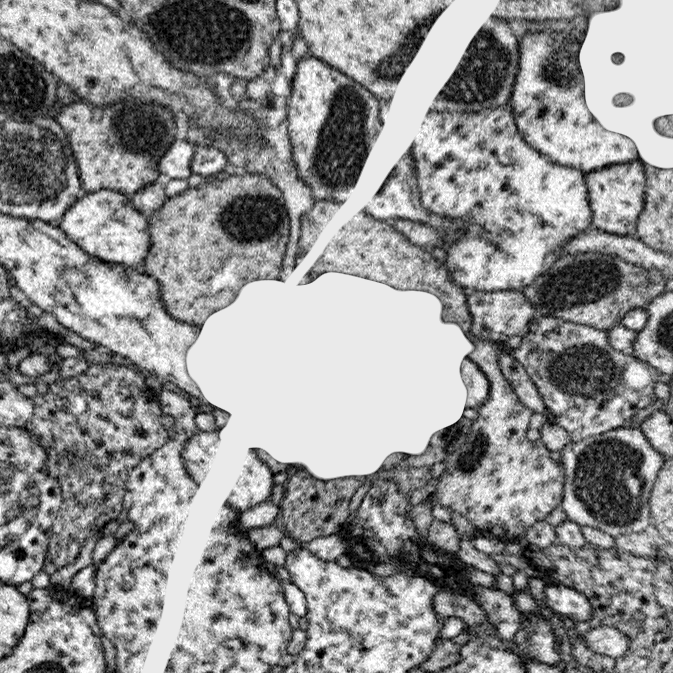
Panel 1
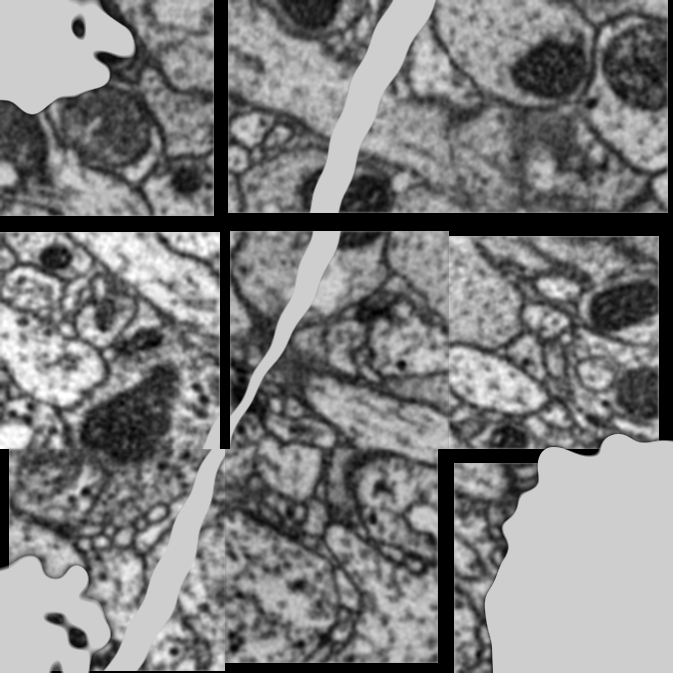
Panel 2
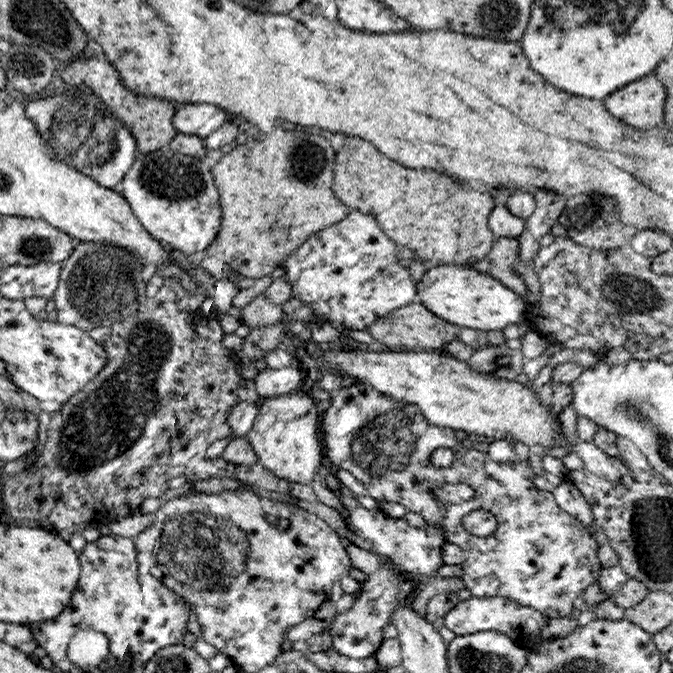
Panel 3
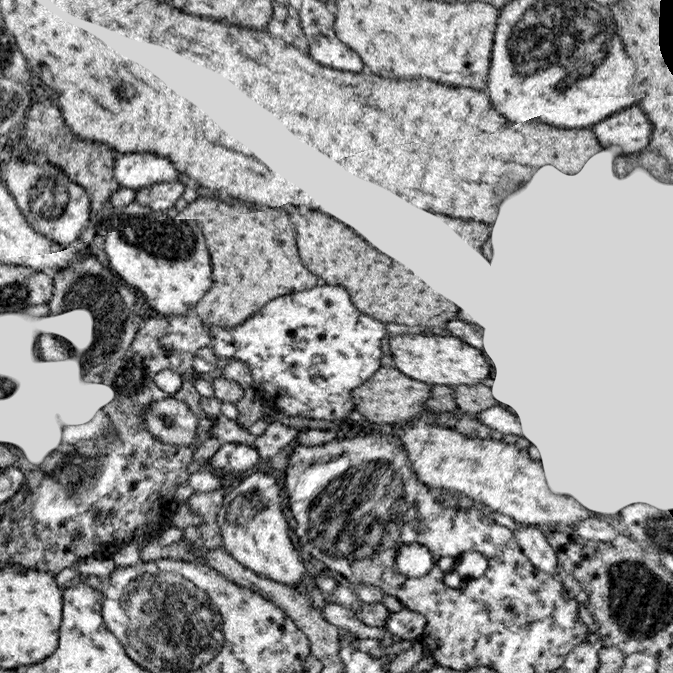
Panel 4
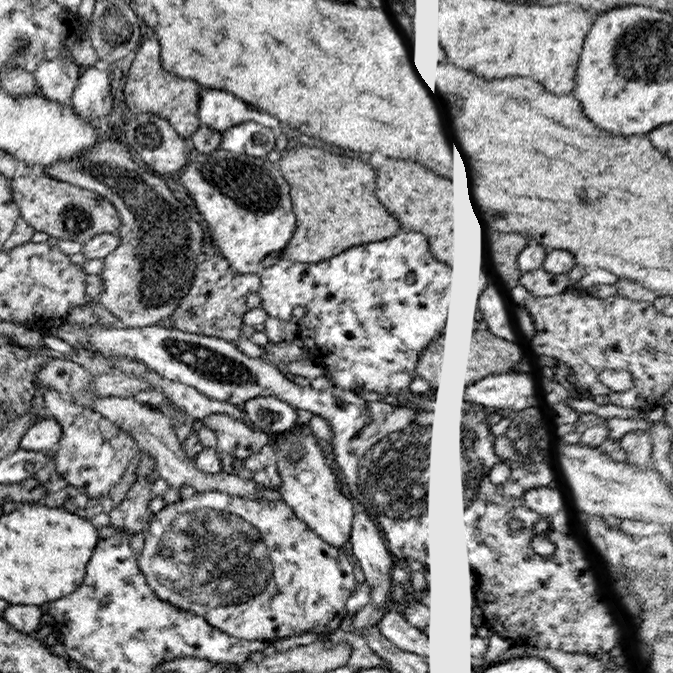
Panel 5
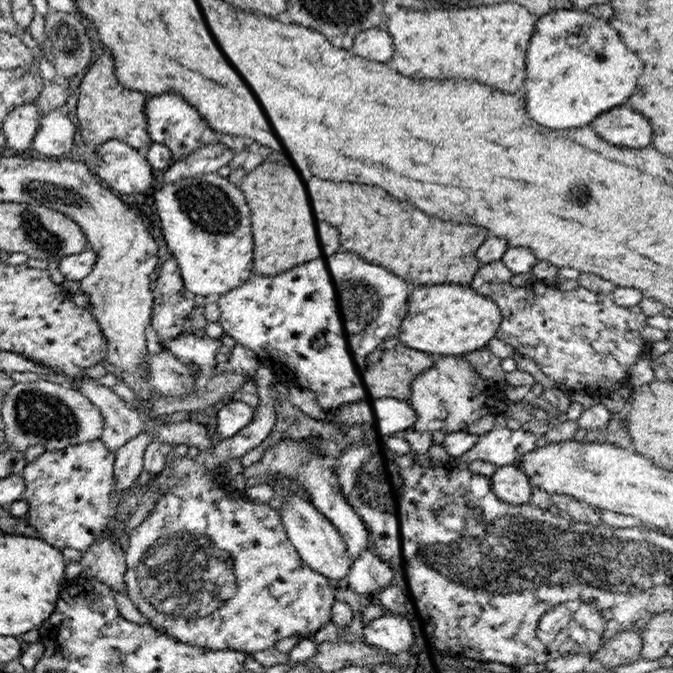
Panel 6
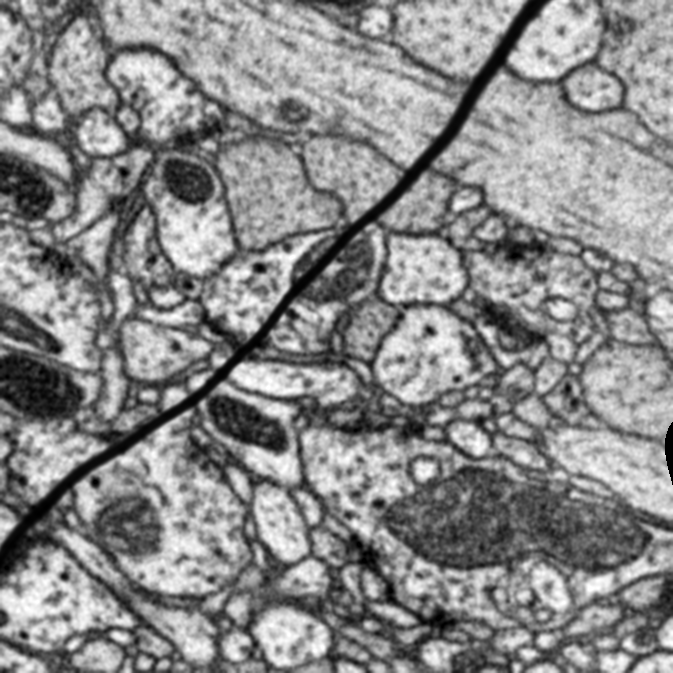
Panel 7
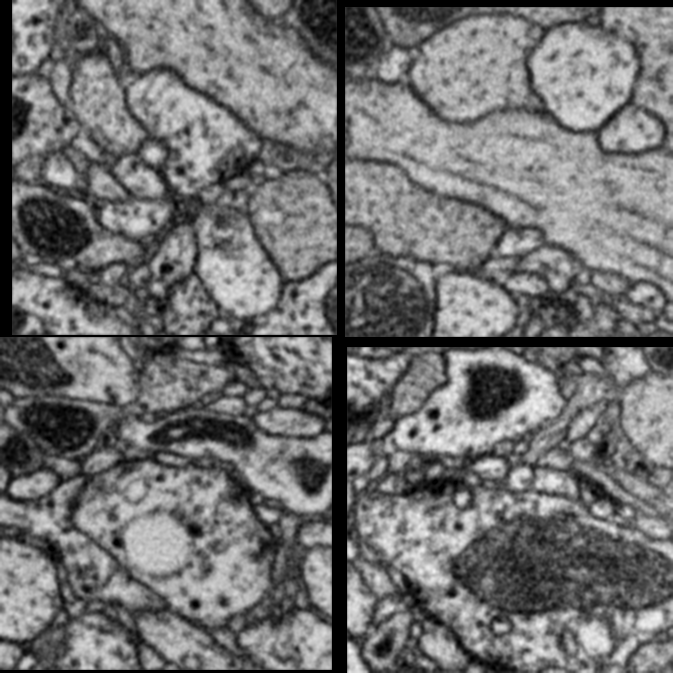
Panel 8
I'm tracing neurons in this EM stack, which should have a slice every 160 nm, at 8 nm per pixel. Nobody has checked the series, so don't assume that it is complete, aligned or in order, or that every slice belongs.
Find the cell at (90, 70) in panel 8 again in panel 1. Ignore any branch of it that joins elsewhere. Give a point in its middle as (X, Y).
(115, 146)

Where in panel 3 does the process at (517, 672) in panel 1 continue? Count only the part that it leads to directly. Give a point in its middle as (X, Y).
(522, 624)

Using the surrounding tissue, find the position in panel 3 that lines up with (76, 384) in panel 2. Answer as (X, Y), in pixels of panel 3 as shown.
(67, 373)

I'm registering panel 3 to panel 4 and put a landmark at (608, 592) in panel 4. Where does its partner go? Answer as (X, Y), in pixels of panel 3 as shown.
(636, 527)

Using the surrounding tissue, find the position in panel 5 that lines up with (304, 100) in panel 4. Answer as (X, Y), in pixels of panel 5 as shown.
(398, 76)

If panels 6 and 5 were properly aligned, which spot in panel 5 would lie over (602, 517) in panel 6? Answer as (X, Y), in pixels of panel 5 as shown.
(631, 528)

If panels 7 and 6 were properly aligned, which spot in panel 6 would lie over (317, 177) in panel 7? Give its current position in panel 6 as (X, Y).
(322, 209)

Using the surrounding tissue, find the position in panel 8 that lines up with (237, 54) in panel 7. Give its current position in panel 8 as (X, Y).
(264, 88)

